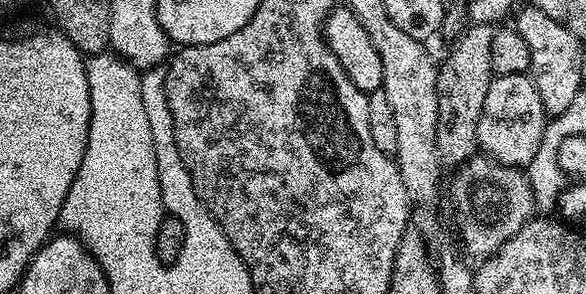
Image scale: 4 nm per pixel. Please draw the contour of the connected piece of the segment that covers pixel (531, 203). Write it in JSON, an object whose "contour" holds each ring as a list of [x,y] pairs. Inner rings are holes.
{"contour":[[[484,154],[472,156],[456,169],[453,181],[449,184],[449,196],[453,199],[453,208],[457,211],[457,232],[465,243],[464,251],[476,258],[492,256],[520,230],[528,220],[534,219],[535,201],[533,187],[529,185],[529,177],[520,167],[512,164],[500,164]]]}

